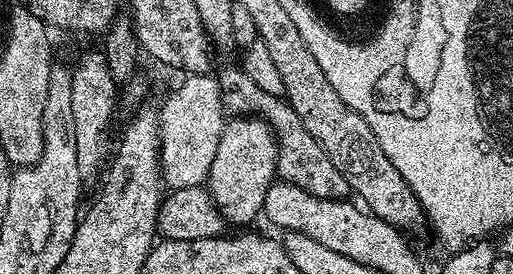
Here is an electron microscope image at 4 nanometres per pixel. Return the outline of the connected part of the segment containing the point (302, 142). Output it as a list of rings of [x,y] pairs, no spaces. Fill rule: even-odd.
[[[241,67],[234,69],[217,70],[218,86],[222,92],[222,107],[230,115],[249,115],[261,117],[269,125],[274,137],[278,140],[278,172],[277,176],[281,180],[292,183],[308,195],[316,195],[320,199],[332,199],[333,201],[344,201],[351,196],[350,184],[340,171],[336,171],[336,163],[324,155],[324,147],[312,139],[312,134],[304,123],[300,123],[300,115],[292,111],[292,107],[282,97],[268,95]]]

